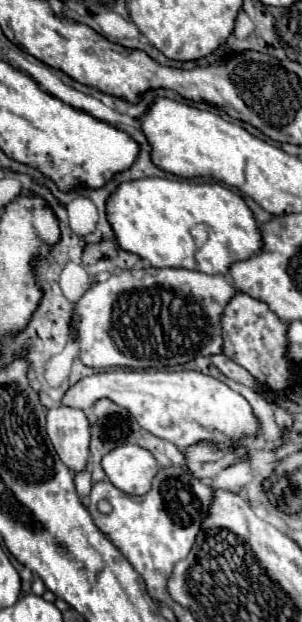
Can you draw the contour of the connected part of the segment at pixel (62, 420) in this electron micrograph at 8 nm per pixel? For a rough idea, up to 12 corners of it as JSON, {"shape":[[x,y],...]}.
{"shape":[[81,409],[47,411],[47,435],[71,471],[87,467],[89,421]]}

